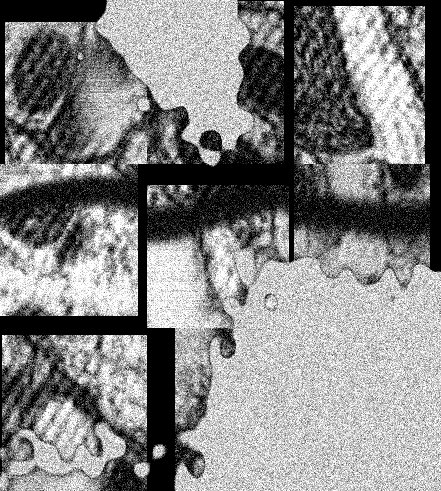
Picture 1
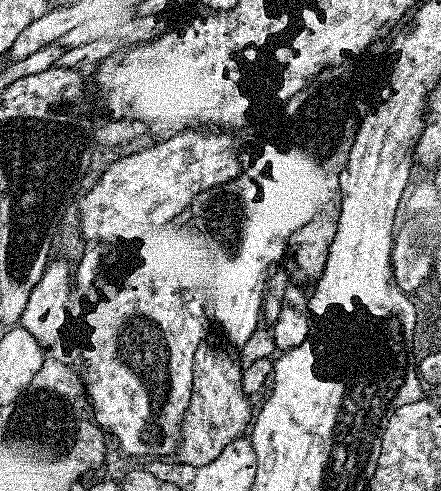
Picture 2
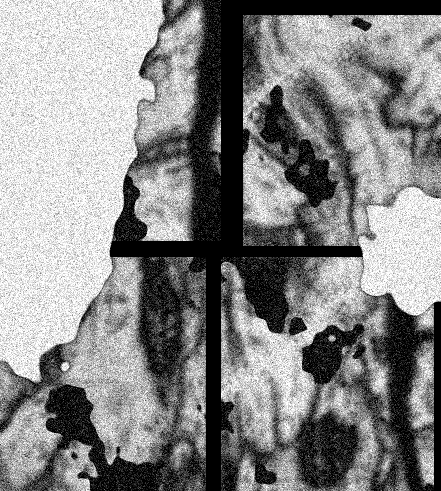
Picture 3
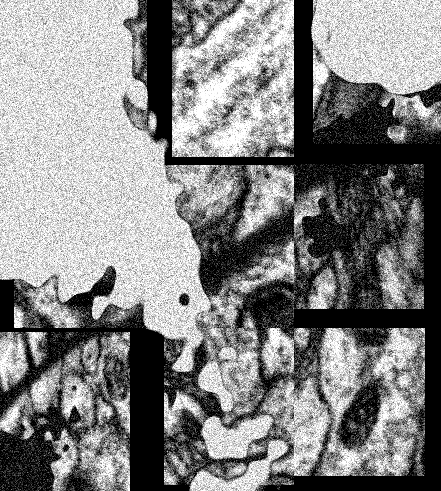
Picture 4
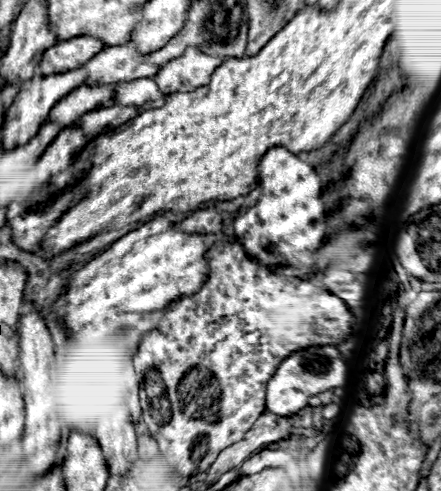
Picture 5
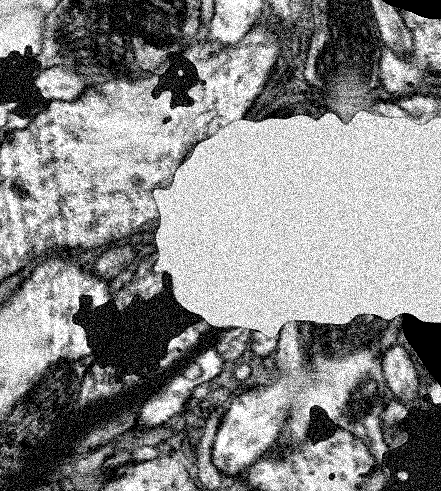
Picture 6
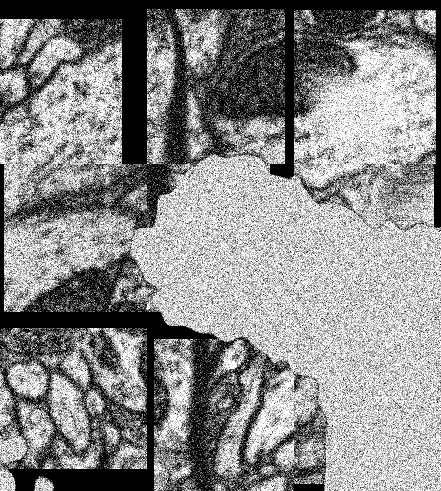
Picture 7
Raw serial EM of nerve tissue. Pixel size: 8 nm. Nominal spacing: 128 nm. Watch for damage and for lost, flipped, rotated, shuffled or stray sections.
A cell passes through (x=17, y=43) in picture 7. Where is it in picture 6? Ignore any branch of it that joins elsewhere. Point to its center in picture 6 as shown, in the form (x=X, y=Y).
(x=20, y=38)

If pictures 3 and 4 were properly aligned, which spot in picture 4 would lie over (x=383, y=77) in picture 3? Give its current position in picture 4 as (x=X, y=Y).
(x=429, y=119)

